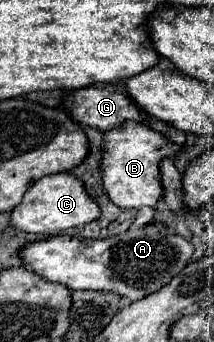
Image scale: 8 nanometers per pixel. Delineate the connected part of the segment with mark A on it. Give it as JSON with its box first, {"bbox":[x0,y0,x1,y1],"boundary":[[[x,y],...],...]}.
{"bbox":[25,221,193,301],"boundary":[[[155,221],[137,229],[129,229],[117,237],[107,239],[77,239],[71,235],[49,237],[25,249],[29,269],[47,281],[63,283],[69,289],[85,289],[99,293],[115,293],[129,301],[139,301],[163,285],[167,285],[179,271],[185,269],[193,255],[193,245]]]}

